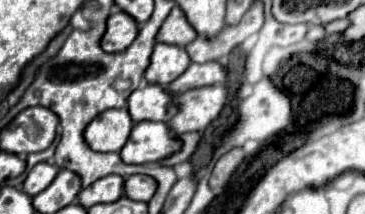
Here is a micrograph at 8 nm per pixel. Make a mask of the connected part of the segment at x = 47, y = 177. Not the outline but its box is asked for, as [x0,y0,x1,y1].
[23,162,59,196]

